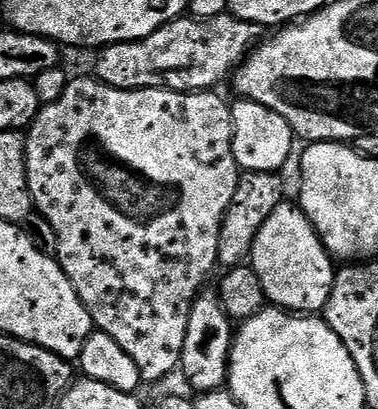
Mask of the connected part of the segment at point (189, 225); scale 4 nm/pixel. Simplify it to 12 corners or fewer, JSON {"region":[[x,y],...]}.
{"region":[[67,80],[34,208],[143,382],[179,368],[240,170],[214,91]]}

